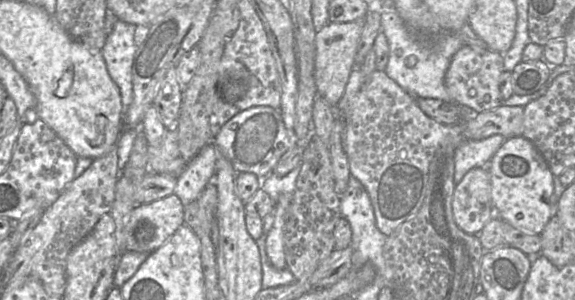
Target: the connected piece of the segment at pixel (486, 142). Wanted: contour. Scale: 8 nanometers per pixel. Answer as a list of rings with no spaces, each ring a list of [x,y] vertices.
[[[493,135],[483,140],[468,140],[460,144],[455,149],[455,185],[472,168],[486,168],[505,141],[501,135]]]

